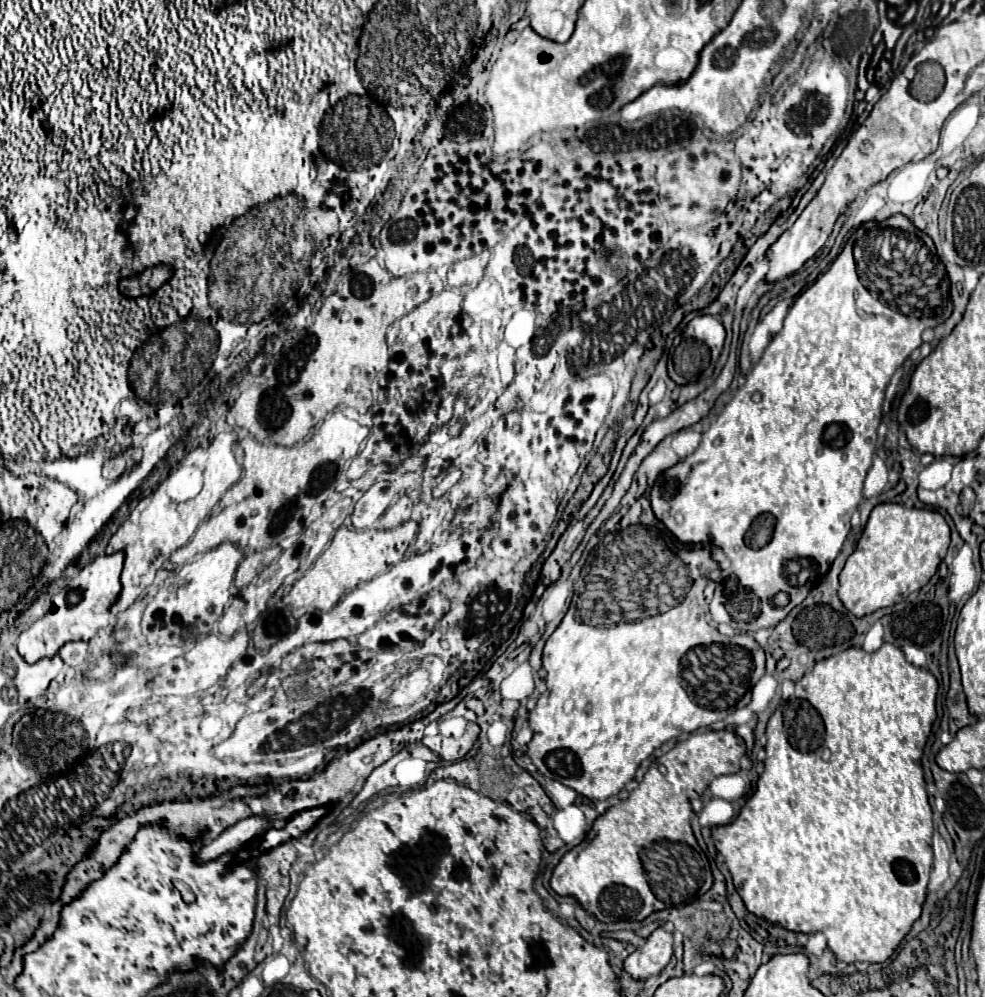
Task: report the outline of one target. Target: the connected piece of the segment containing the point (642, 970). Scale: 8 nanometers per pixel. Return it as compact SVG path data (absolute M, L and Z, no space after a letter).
M658 927L642 947L638 947L626 961L624 971L636 979L646 981L652 975L658 975L672 957L672 933Z

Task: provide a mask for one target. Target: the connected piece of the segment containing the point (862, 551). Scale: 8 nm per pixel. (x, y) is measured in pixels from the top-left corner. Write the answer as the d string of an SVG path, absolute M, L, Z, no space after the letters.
M879 503L872 509L856 551L840 573L838 597L856 617L894 605L924 587L936 573L950 545L950 527L938 511L904 509L896 503Z

